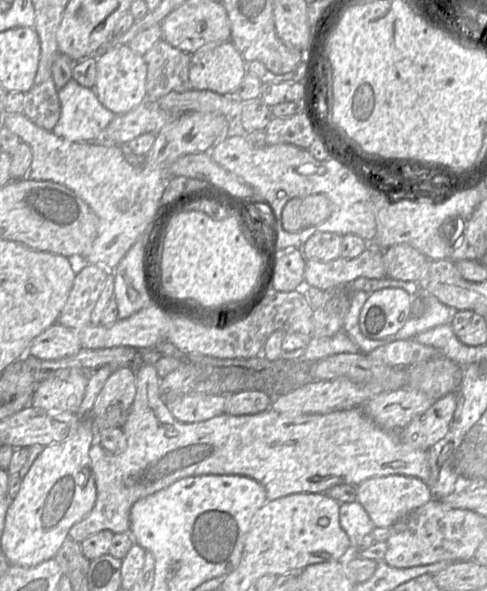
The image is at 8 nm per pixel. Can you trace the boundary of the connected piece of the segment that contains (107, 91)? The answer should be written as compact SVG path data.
M120 45L96 56L97 75L94 91L99 102L109 111L123 115L143 103L147 97L147 65L142 55L133 52L128 45Z

